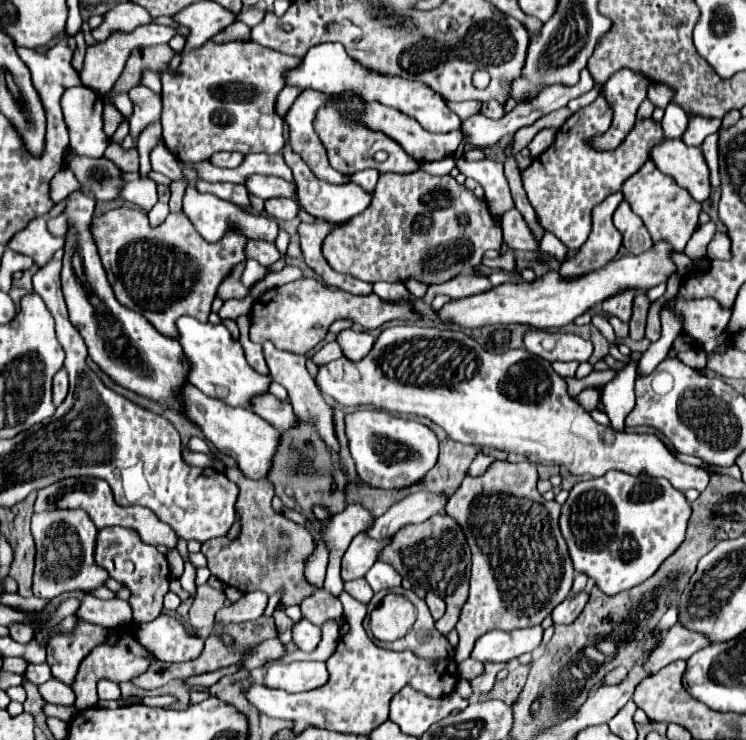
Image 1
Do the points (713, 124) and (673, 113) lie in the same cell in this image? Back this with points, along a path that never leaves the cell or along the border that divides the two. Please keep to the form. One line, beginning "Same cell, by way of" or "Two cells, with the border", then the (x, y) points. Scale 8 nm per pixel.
Two cells, with the border (683, 140), (686, 128), (689, 124), (690, 116)

